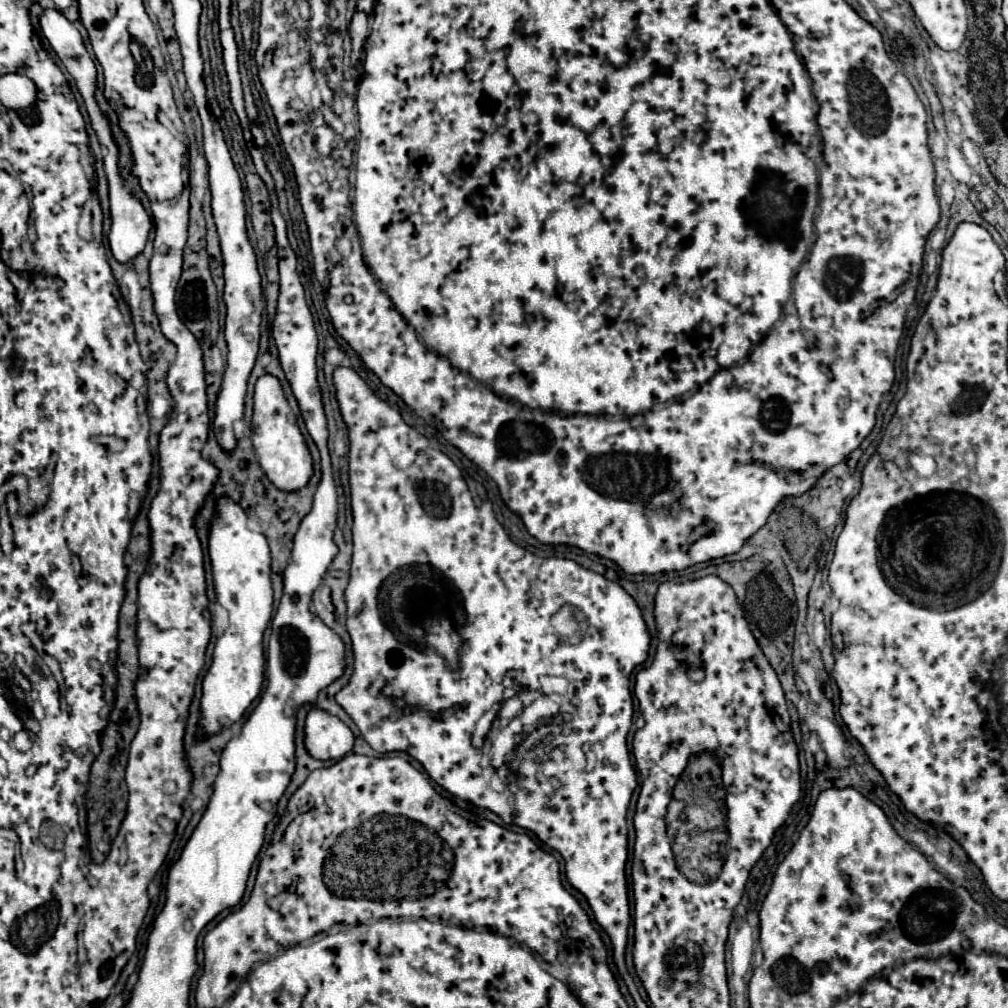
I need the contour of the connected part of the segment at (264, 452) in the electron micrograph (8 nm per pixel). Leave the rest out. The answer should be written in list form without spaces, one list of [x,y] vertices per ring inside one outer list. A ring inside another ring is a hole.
[[[261,375],[255,383],[255,407],[253,407],[253,447],[259,453],[259,465],[269,481],[281,491],[297,491],[307,485],[309,477],[313,475],[313,461],[311,453],[305,445],[305,439],[299,431],[297,417],[291,411],[281,383],[275,375]],[[293,415],[293,421],[291,421]]]

